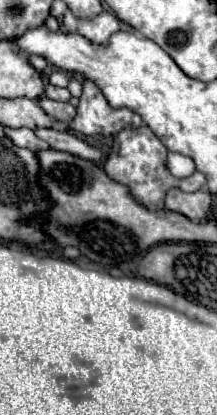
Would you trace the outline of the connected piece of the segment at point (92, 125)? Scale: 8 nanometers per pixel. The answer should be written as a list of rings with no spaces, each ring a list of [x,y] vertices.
[[[84,79],[82,87],[84,91],[70,129],[82,135],[116,135],[120,129],[142,125],[142,117],[132,109],[110,107],[104,93],[90,79]]]

